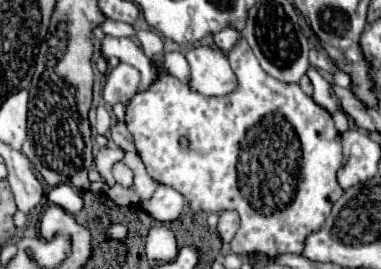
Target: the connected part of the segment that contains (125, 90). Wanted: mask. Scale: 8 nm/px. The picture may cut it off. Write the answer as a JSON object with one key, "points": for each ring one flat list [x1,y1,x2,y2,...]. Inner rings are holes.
{"points":[[121,63,109,71,103,97,109,105,115,105,115,103,125,105,137,93,137,87,139,87,139,71,131,65]]}

